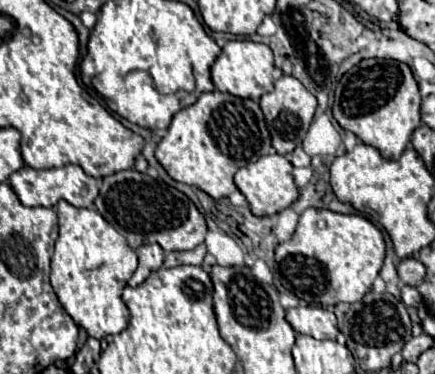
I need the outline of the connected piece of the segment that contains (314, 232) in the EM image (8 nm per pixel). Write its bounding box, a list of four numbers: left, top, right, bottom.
[275,209,385,305]

